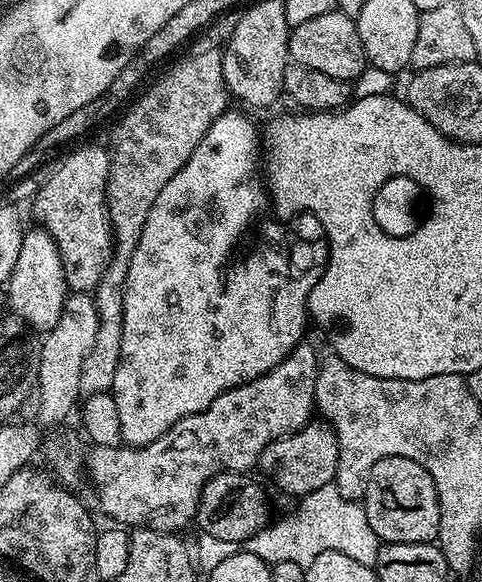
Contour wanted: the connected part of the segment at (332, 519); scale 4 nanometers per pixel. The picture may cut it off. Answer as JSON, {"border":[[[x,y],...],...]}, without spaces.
{"border":[[[332,482],[321,486],[321,490],[313,490],[313,494],[305,494],[296,504],[299,505],[295,512],[289,513],[276,524],[274,521],[246,541],[246,551],[257,554],[257,558],[266,560],[270,565],[297,562],[306,566],[313,562],[313,558],[317,558],[317,554],[336,552],[346,554],[362,564],[374,566],[381,542],[377,534],[373,534],[373,526],[369,526],[369,518],[360,501],[345,498]]]}

